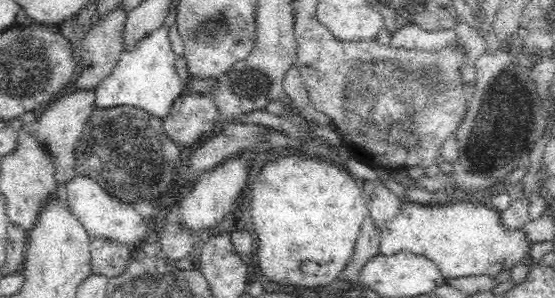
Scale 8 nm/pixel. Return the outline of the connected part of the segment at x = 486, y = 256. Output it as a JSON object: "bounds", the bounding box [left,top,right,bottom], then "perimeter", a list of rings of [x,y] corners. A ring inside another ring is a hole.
{"bounds":[377,202,533,279],"perimeter":[[[448,202],[431,205],[403,203],[397,216],[377,226],[381,246],[379,254],[393,256],[400,251],[419,254],[432,260],[445,279],[487,275],[496,278],[501,270],[512,270],[529,258],[533,241],[524,229],[509,230],[496,209]]]}

